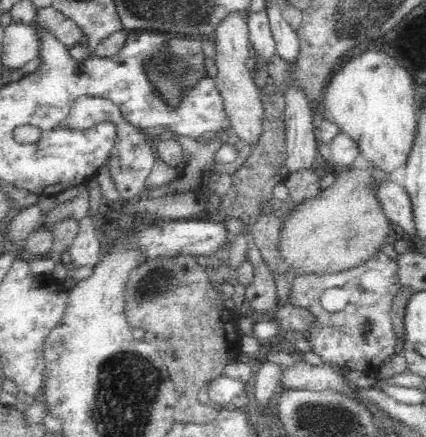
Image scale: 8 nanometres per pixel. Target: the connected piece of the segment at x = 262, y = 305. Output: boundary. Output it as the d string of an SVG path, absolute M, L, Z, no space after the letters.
M250 238L249 241L251 247L246 249L244 260L250 261L254 265L254 278L249 285L244 286L245 297L253 311L269 318L279 303L275 292L276 287L270 277L269 268L261 256L261 250L257 248L253 238Z

